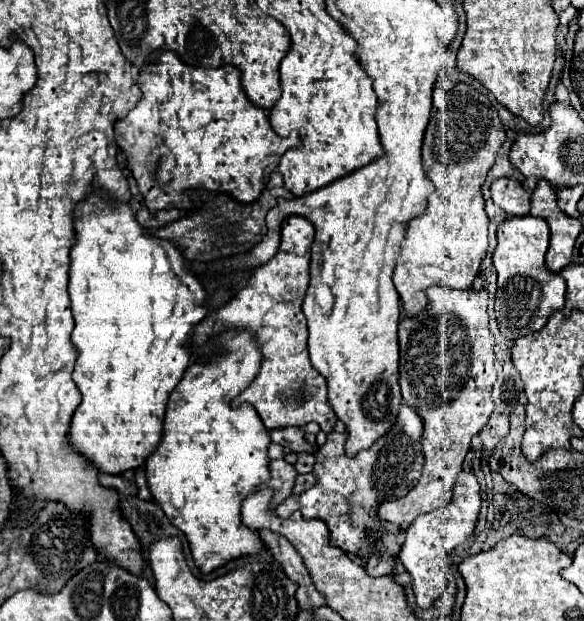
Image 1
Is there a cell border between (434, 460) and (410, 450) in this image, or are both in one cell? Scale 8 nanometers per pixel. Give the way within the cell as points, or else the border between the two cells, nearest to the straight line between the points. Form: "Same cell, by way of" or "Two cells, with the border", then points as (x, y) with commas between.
Two cells, with the border (402, 402), (413, 407), (424, 421), (423, 438), (421, 441), (424, 467), (419, 482), (409, 493), (402, 499), (389, 501)

